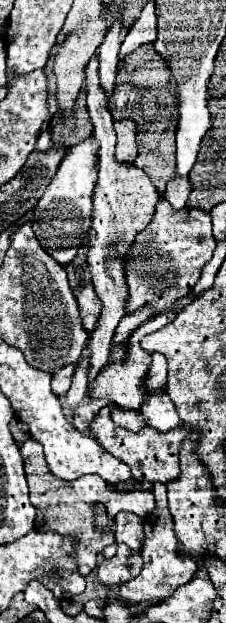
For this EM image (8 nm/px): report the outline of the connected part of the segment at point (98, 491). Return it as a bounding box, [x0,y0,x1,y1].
[20,438,154,576]

